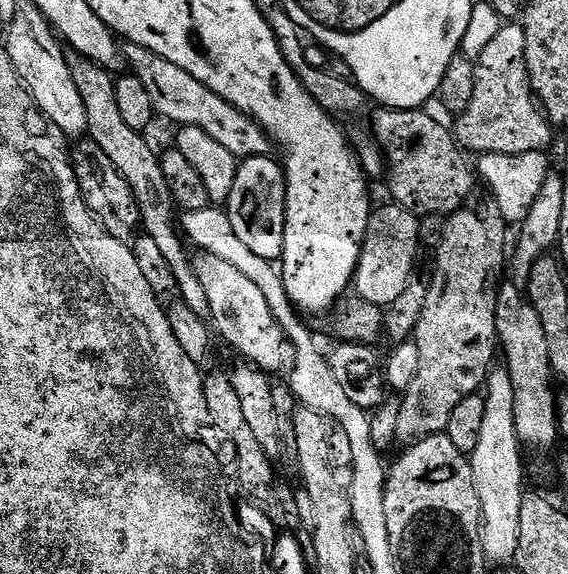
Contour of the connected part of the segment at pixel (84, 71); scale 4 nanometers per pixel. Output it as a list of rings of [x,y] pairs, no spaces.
[[[78,54],[68,55],[67,65],[73,74],[73,82],[77,82],[81,102],[85,102],[87,136],[93,142],[97,142],[101,150],[105,150],[109,162],[113,162],[121,178],[129,182],[129,190],[133,190],[133,198],[139,207],[142,231],[151,236],[153,242],[157,242],[161,254],[165,254],[165,262],[169,262],[177,278],[181,300],[188,304],[194,314],[202,318],[210,317],[209,297],[205,294],[205,286],[201,286],[196,265],[193,262],[191,265],[191,256],[187,253],[188,245],[177,227],[177,205],[171,197],[169,182],[165,182],[165,174],[159,165],[159,156],[147,145],[148,137],[144,133],[133,130],[133,126],[129,126],[121,119],[121,109],[117,104],[115,93],[116,77],[100,64],[86,60]]]

